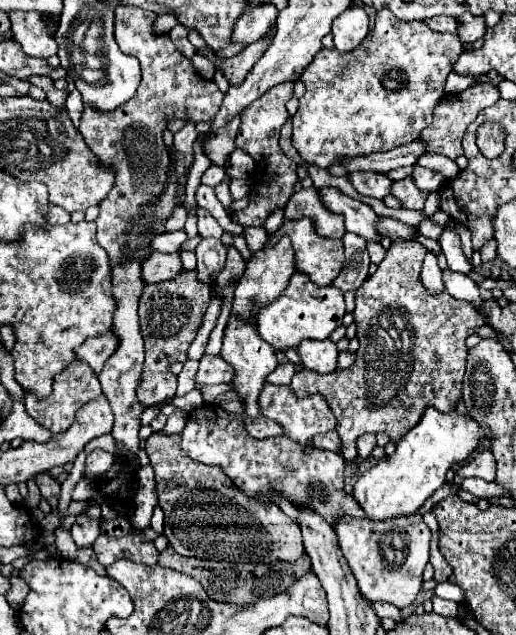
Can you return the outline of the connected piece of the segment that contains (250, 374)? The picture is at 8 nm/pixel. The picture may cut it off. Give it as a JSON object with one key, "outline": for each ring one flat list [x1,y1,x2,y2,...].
{"outline":[[231,319,229,325,225,327,225,337,223,337,223,349,219,353,229,365,233,365,235,369,235,379,233,379,233,389,239,395,243,407,245,407,245,415,249,417,259,417,259,393,263,389,265,377,277,367,277,357,275,357,275,349,263,341,255,329,255,325,243,323,239,319]]}

